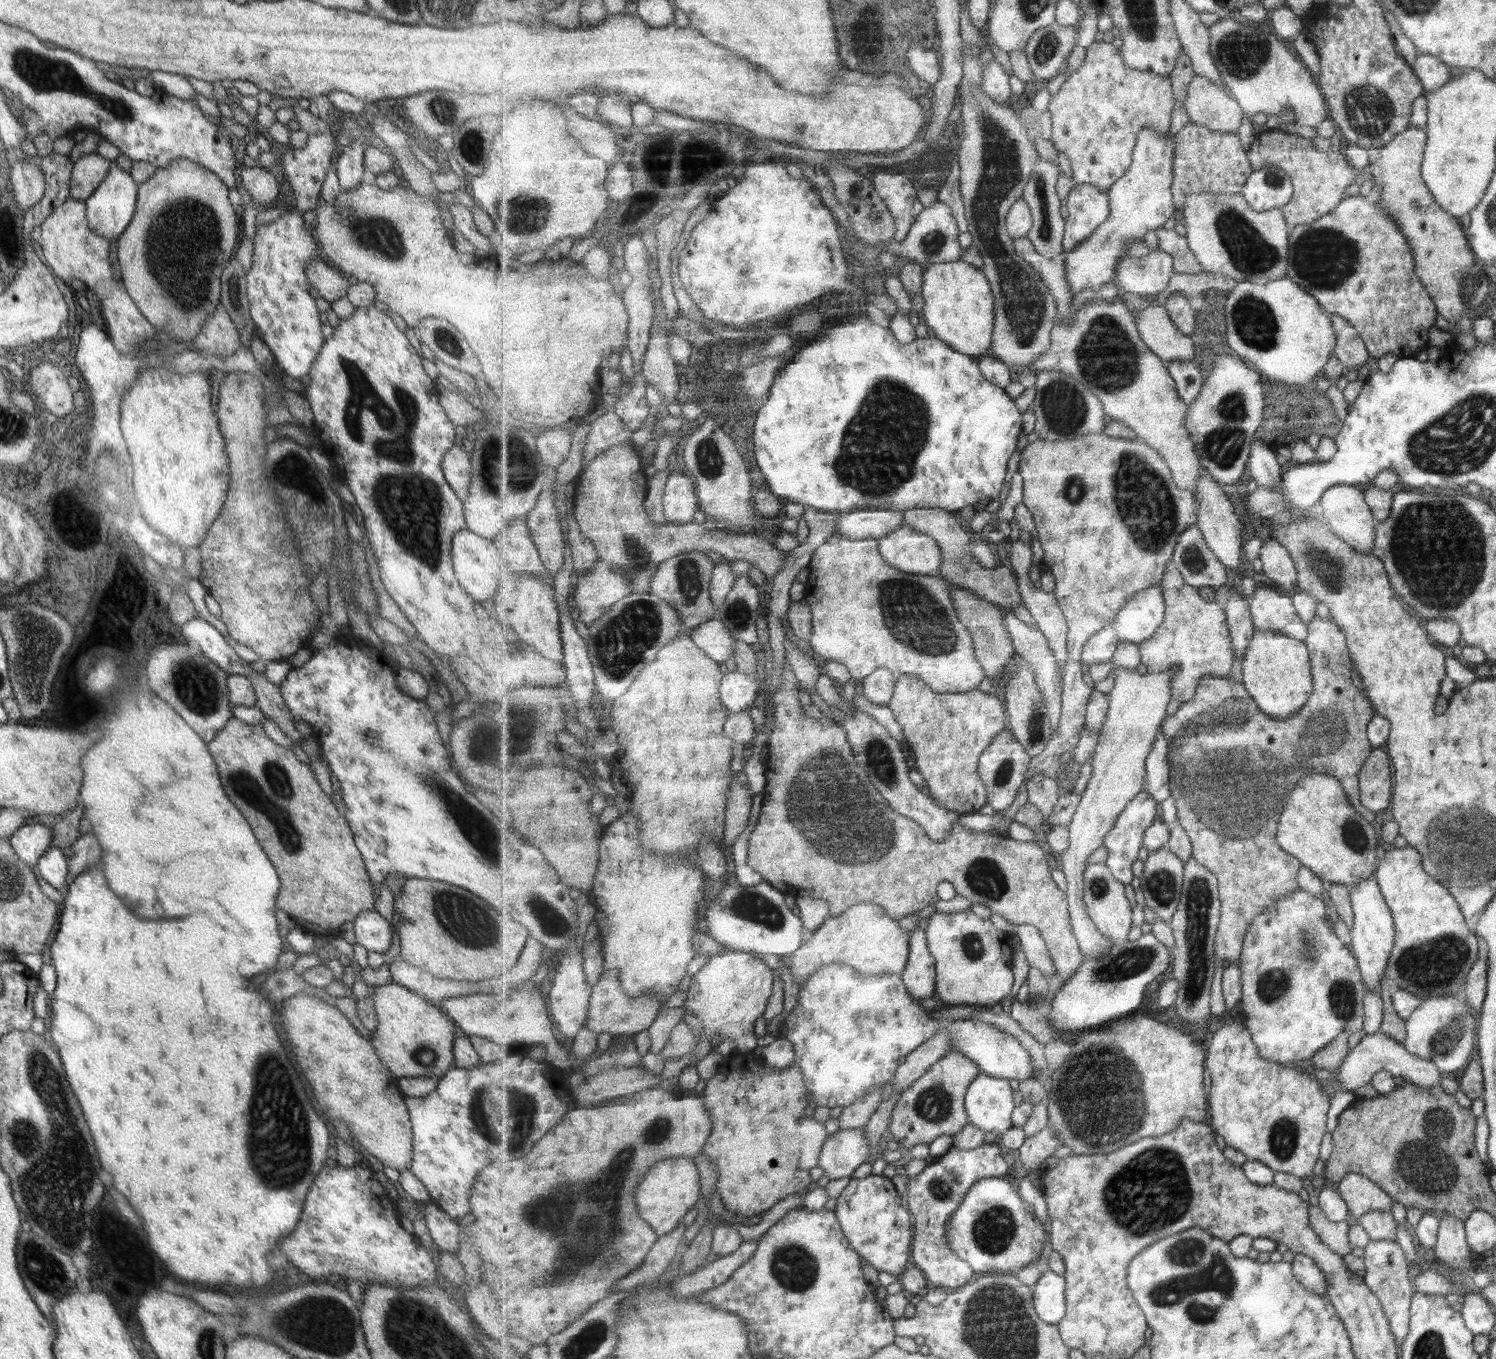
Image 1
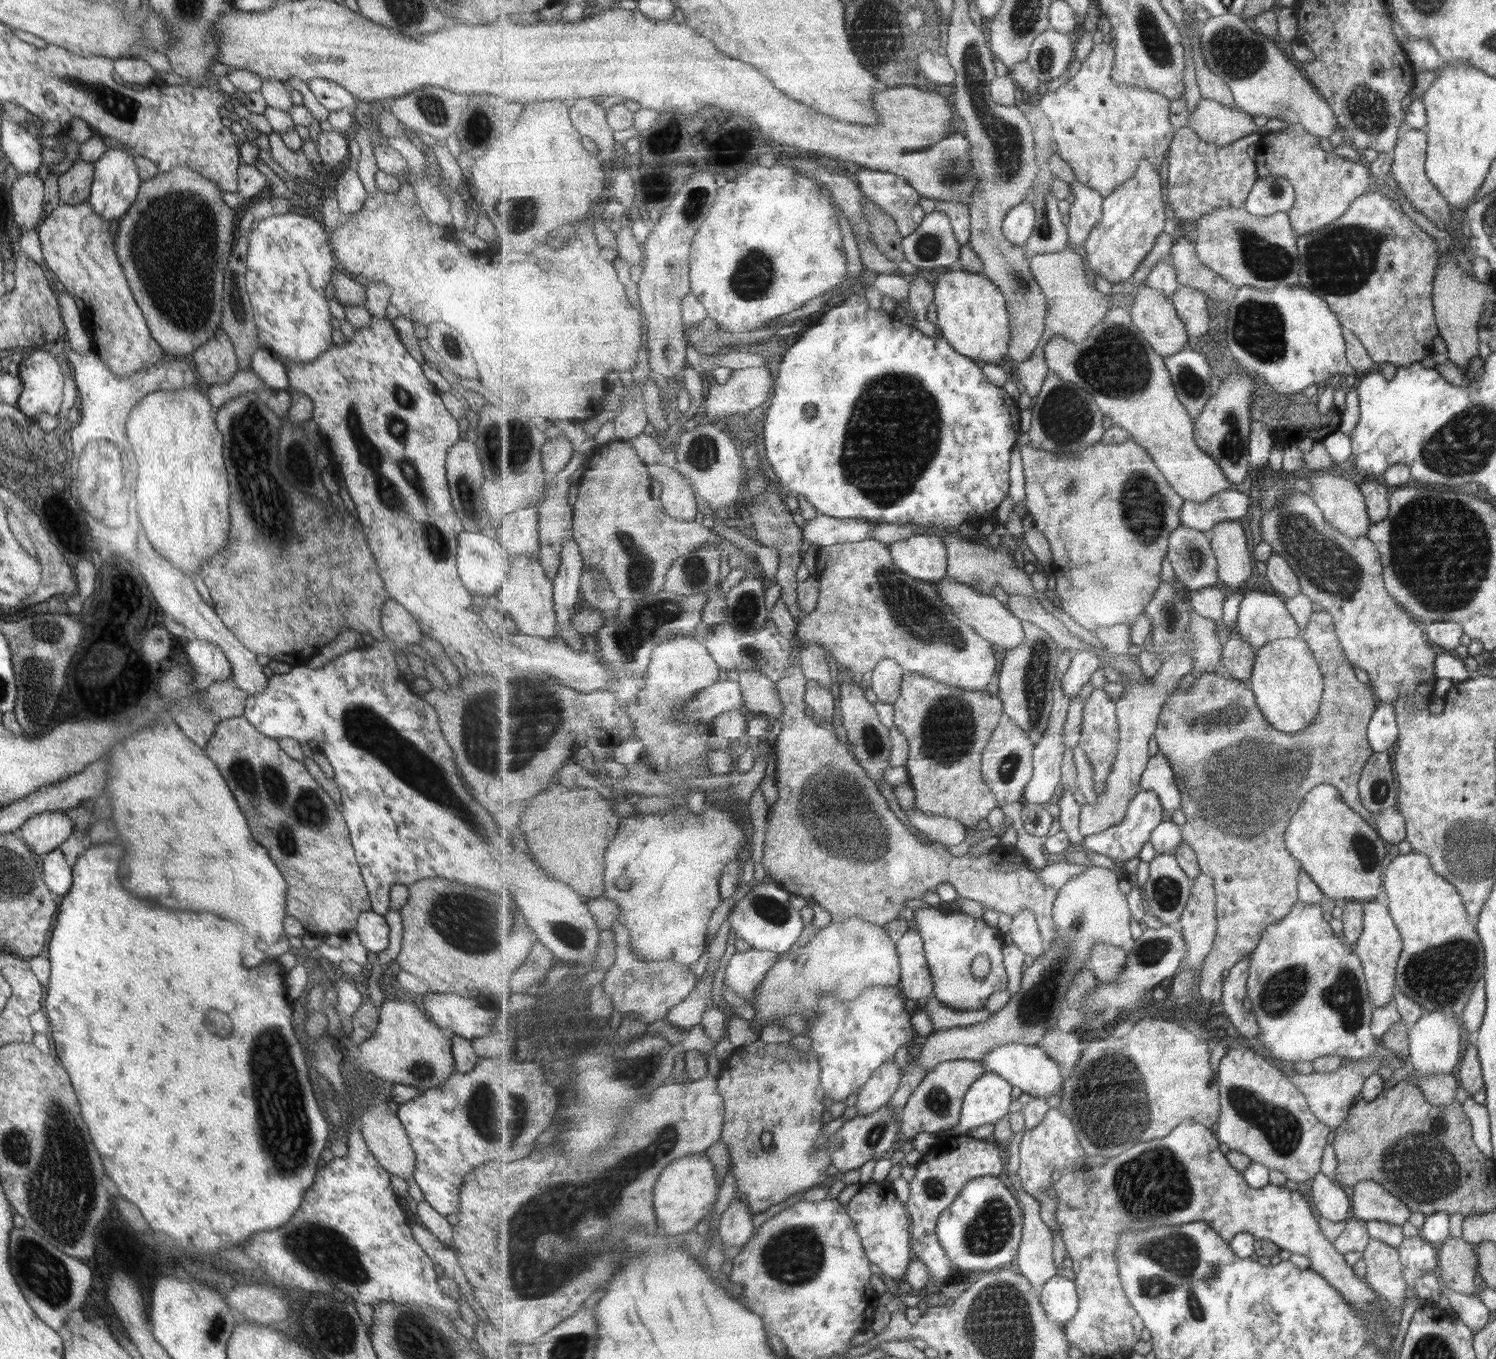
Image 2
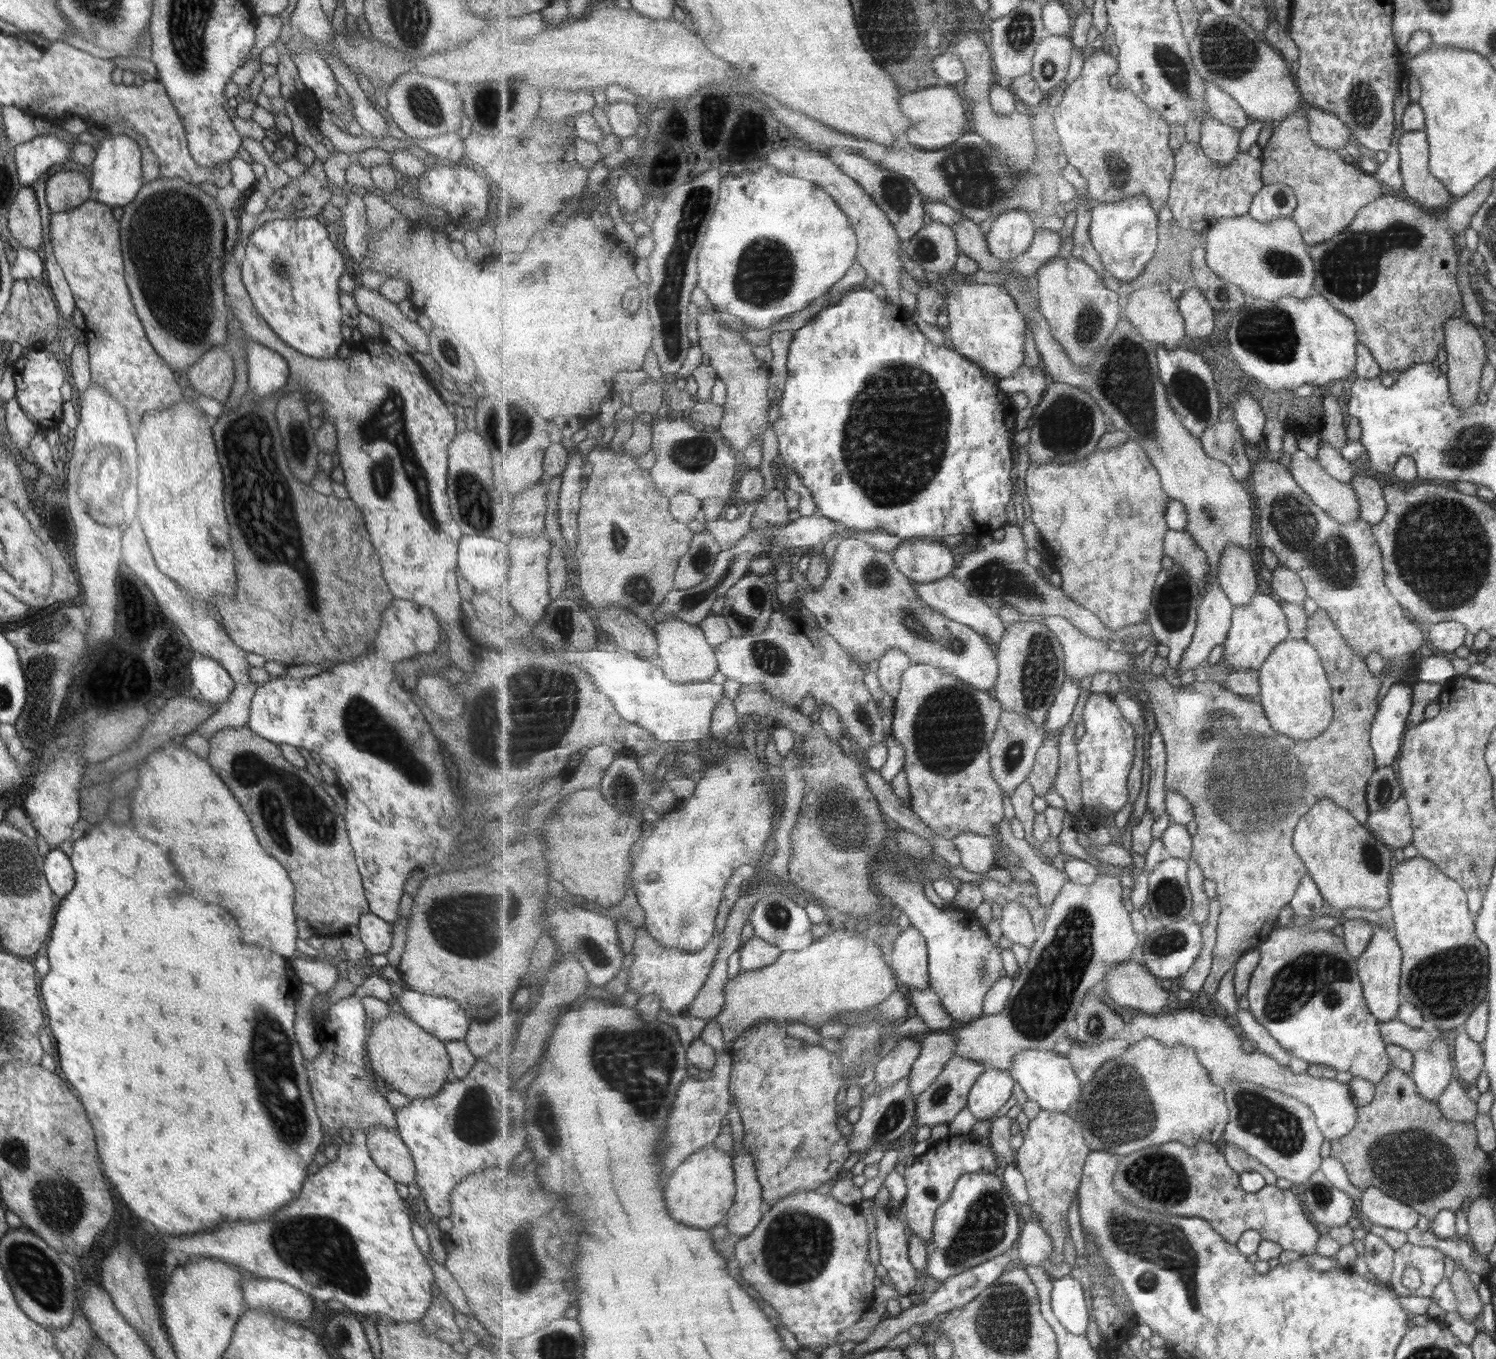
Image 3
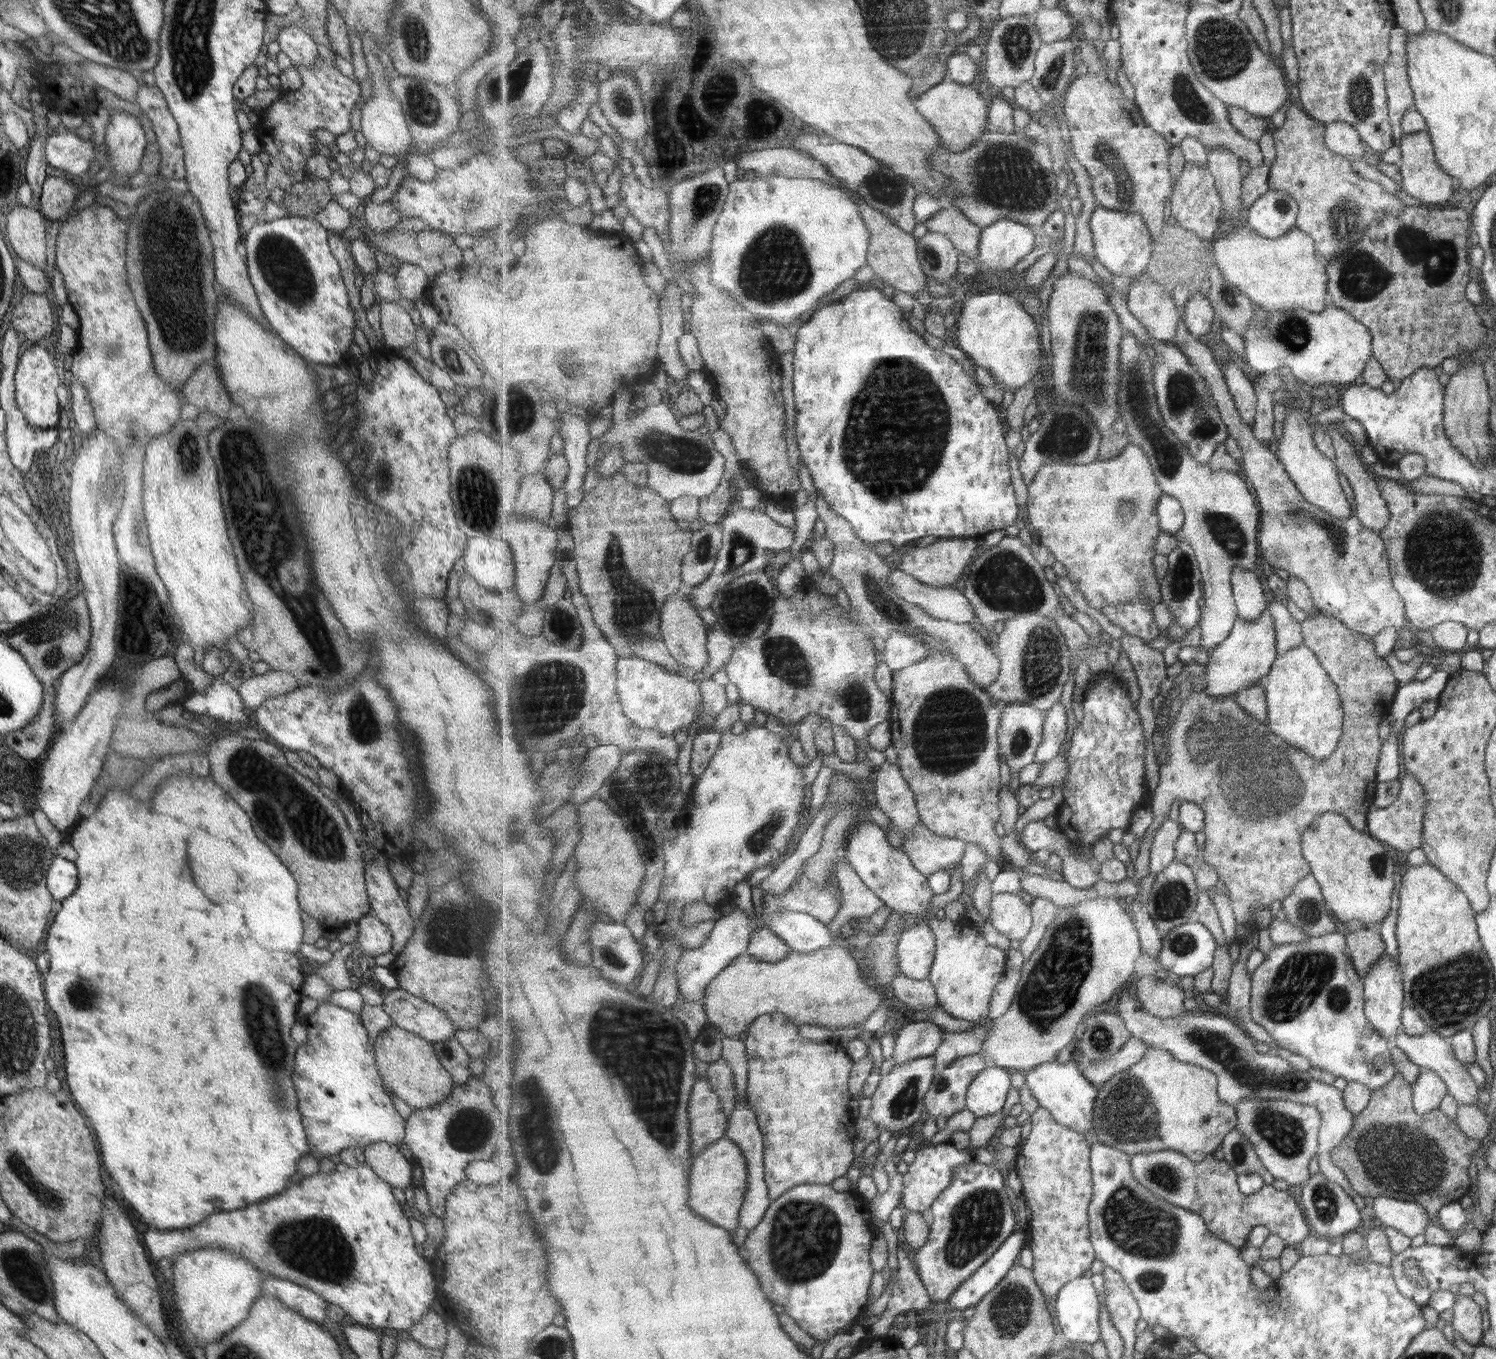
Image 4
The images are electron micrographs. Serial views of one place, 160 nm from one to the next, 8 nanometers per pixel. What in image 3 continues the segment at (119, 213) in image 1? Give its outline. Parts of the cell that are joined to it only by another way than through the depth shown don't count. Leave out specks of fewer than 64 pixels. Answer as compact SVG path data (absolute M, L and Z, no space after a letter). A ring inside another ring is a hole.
M125 133L105 136L92 161L92 199L111 208L129 204L143 185L140 157L139 146Z

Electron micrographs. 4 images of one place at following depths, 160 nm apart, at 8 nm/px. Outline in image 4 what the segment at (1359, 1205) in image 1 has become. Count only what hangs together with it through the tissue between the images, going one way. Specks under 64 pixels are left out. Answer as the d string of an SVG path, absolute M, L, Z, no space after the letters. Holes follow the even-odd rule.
M1385 1196L1373 1198L1374 1223L1381 1227L1391 1227L1410 1239L1424 1234L1430 1222L1426 1210L1417 1203L1395 1200Z

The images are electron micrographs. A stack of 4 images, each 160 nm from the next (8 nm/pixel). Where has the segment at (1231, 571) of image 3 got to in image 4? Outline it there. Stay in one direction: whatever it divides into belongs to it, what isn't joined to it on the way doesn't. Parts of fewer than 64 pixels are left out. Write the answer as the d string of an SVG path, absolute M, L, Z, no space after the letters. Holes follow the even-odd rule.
M1233 567L1231 576L1234 599L1238 607L1238 616L1243 620L1257 620L1268 608L1265 602L1263 584L1253 570Z

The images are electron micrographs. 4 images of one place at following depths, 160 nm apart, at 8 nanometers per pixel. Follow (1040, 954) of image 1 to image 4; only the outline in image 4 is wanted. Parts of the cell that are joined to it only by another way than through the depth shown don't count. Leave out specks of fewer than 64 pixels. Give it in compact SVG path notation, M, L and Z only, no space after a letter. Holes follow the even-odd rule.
M994 894L990 902L990 922L1007 939L1022 941L1030 934L1034 918L1032 907L1017 894Z

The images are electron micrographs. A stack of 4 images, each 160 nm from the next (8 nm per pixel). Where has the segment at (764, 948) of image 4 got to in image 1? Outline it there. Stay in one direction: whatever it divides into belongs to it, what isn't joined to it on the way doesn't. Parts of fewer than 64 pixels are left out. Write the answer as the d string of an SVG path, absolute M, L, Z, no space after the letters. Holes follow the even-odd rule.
M727 950L721 954L711 955L709 961L694 975L692 983L683 1007L686 1008L685 1022L692 1026L695 1036L698 1038L701 1030L711 1040L715 1034L719 1034L722 1041L729 1038L733 1047L741 1051L757 1049L759 1036L755 1035L755 1022L763 1016L769 1004L769 996L773 994L773 969L753 953Z

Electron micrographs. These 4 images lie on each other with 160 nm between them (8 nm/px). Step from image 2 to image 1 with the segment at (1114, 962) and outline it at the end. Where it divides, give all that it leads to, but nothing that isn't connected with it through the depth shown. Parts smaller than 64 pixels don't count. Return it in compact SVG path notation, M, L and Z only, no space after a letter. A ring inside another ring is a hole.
M1112 662L1113 665L1116 665L1116 683L1114 686L1114 689L1110 692L1108 695L1108 698L1110 699L1109 704L1109 713L1107 716L1107 721L1105 721L1104 728L1102 728L1101 732L1101 739L1097 742L1095 752L1094 752L1094 759L1092 760L1093 763L1093 776L1092 779L1088 782L1088 787L1085 789L1085 792L1081 795L1081 800L1076 808L1076 811L1072 817L1072 820L1070 822L1069 828L1070 828L1070 837L1069 837L1069 849L1065 851L1065 853L1062 855L1062 868L1061 870L1064 872L1065 877L1067 878L1067 889L1065 890L1068 894L1068 903L1070 904L1070 914L1072 916L1072 925L1076 932L1076 937L1078 938L1080 942L1080 947L1082 952L1084 953L1084 956L1087 958L1098 958L1098 956L1104 956L1104 954L1107 954L1110 952L1110 948L1114 945L1111 940L1109 940L1098 928L1097 925L1093 922L1093 919L1090 917L1090 914L1087 910L1087 905L1084 901L1084 888L1085 888L1085 871L1087 870L1087 867L1089 864L1087 864L1087 860L1089 860L1089 856L1097 850L1097 848L1101 848L1101 846L1104 845L1104 840L1106 837L1106 834L1113 830L1113 827L1115 826L1115 823L1117 822L1117 819L1120 817L1120 814L1127 808L1127 805L1131 800L1133 800L1141 791L1144 790L1144 784L1146 783L1146 760L1149 754L1151 754L1153 744L1156 741L1157 735L1160 733L1162 724L1165 722L1167 716L1167 708L1169 708L1169 702L1173 699L1172 695L1172 676L1169 673L1166 672L1160 672L1160 673L1148 673L1147 675L1139 674L1139 672L1131 671L1128 668L1125 668L1124 666L1117 665L1115 662Z

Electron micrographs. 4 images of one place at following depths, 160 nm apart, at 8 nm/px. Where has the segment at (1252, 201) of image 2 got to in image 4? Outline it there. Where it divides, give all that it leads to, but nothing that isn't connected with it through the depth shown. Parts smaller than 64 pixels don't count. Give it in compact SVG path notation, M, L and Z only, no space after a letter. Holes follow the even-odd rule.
M1269 189L1245 214L1245 221L1265 238L1281 238L1296 223L1299 205L1289 192Z

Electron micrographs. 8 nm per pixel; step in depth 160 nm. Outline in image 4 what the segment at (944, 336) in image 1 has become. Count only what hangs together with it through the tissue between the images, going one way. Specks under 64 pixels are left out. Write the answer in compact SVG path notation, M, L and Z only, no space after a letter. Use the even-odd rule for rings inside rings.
M1000 288L993 289L989 292L974 292L968 293L965 298L965 303L961 309L962 314L957 319L955 330L958 332L956 337L958 339L958 346L960 350L965 353L969 360L974 365L982 366L984 369L988 371L988 373L992 376L997 386L1002 386L1006 384L1009 389L1011 388L1023 388L1023 386L1027 386L1027 384L1031 383L1035 377L1037 377L1037 373L1039 373L1039 368L1041 368L1041 335L1039 331L1039 324L1037 324L1037 320L1035 320L1034 316L1027 312L1026 308L1023 305L1023 302L1017 298L1017 296L1013 294L1009 294L1009 292L1005 292Z

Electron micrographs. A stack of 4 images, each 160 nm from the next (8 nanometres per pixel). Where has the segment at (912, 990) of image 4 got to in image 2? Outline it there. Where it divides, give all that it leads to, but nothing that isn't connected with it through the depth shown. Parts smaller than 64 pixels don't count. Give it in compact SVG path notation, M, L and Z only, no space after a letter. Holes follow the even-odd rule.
M931 996L922 1003L922 1010L929 1013L934 1024L934 1032L982 1023L993 1016L993 1013L986 1008L969 1011L959 1011L949 1008L935 996Z

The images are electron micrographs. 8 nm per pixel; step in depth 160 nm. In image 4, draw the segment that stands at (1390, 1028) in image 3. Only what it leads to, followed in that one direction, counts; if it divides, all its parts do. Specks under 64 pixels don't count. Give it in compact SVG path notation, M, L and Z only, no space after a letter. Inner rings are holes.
M1398 1029L1391 1045L1401 1049L1405 1057L1415 1066L1433 1072L1445 1084L1446 1092L1454 1098L1456 1104L1469 1104L1471 1107L1479 1106L1478 1090L1475 1088L1470 1075L1465 1071L1464 1066L1454 1058L1454 1053L1446 1038L1431 1030L1419 1036L1409 1036Z

